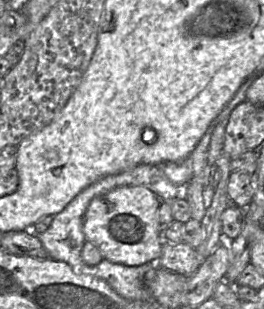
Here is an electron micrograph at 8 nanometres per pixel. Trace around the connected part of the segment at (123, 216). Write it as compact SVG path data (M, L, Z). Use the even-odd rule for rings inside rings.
M121 186L94 197L83 217L85 239L93 243L103 258L114 263L128 266L140 266L147 263L159 263L164 239L158 227L158 209L162 201L145 186Z

